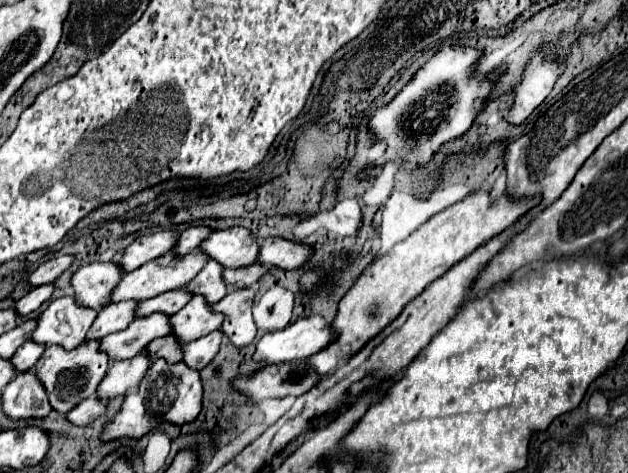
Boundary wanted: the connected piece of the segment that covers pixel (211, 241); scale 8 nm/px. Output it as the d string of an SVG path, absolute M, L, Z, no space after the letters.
M231 227L231 229L213 231L203 241L203 245L199 245L199 251L219 261L223 267L239 269L239 267L255 263L259 245L251 237L245 239L243 227Z

